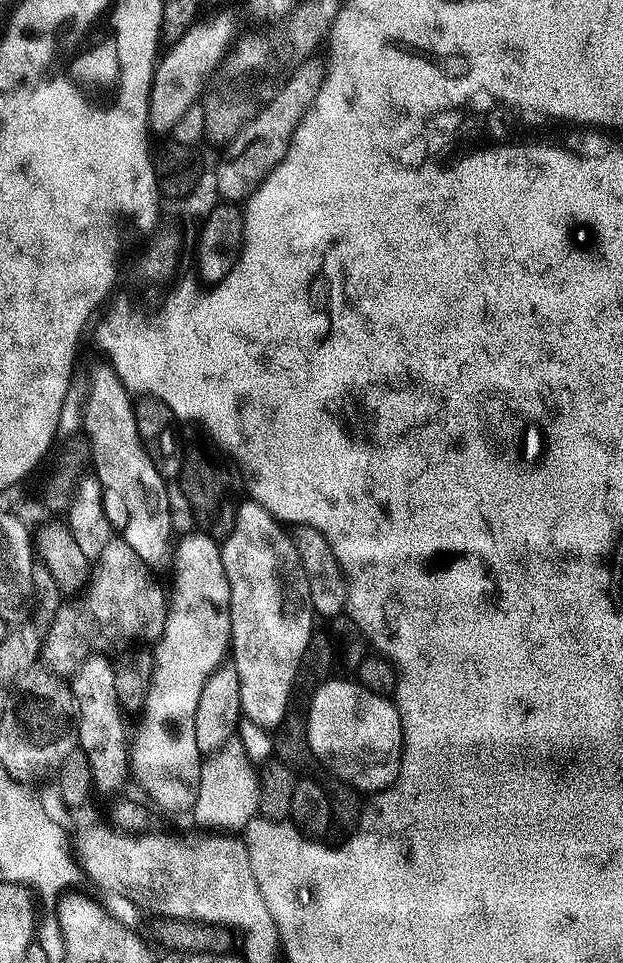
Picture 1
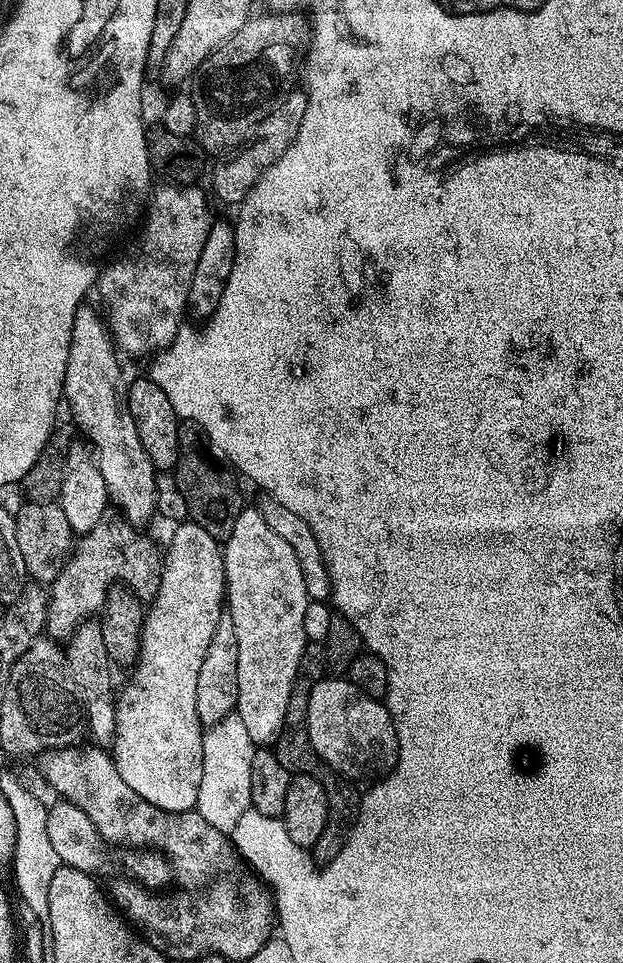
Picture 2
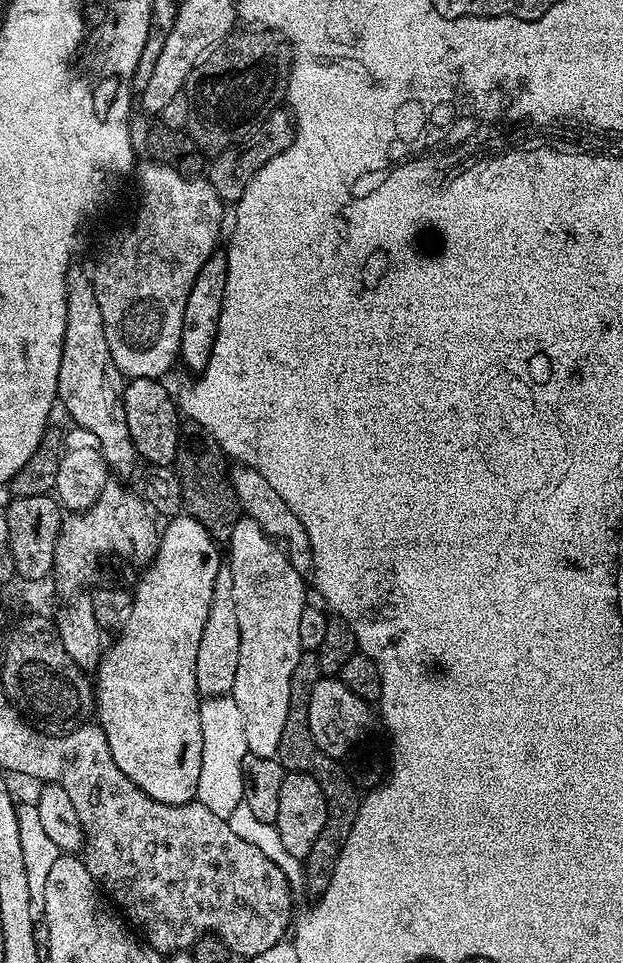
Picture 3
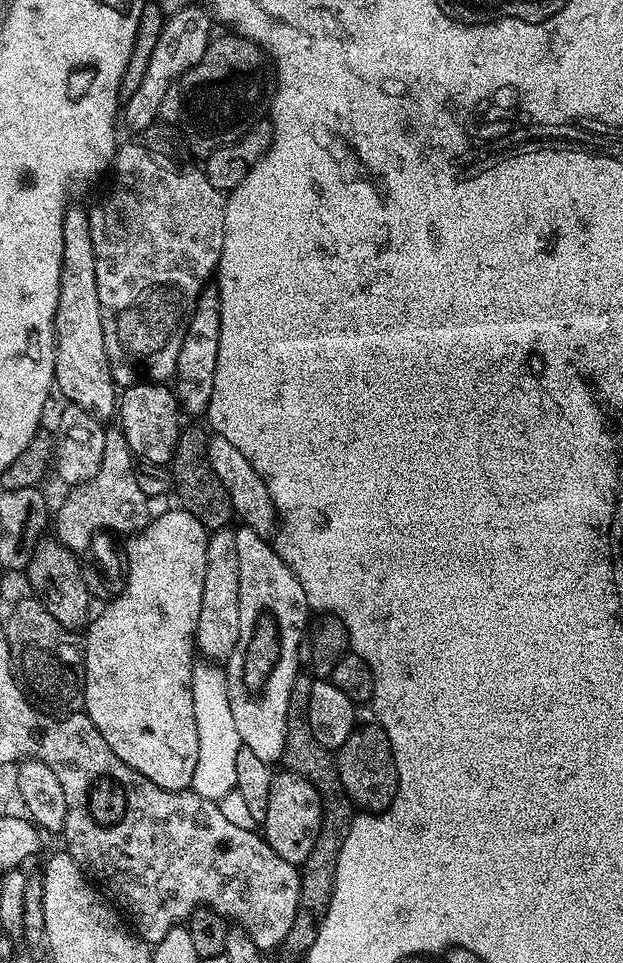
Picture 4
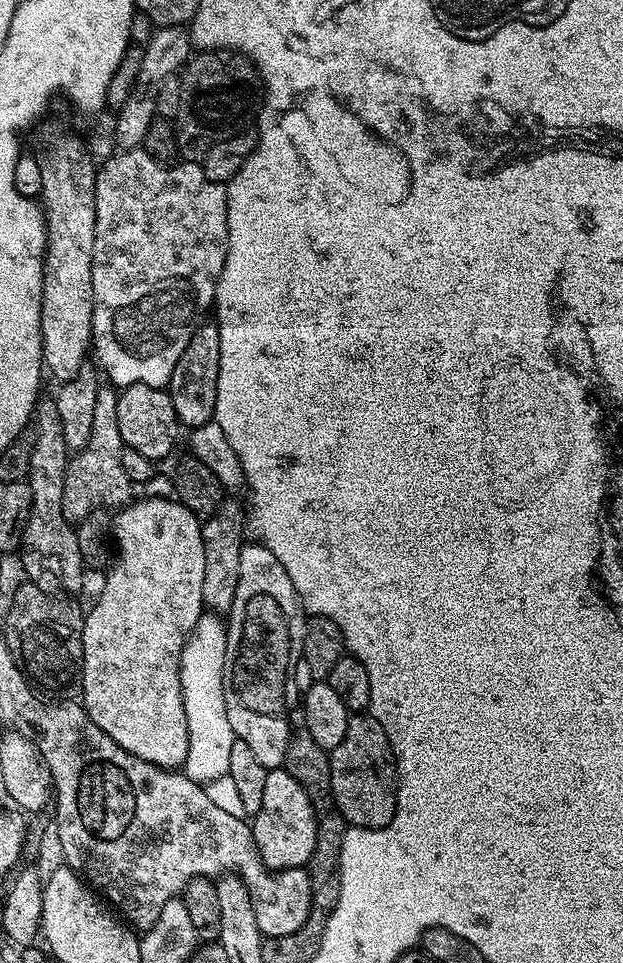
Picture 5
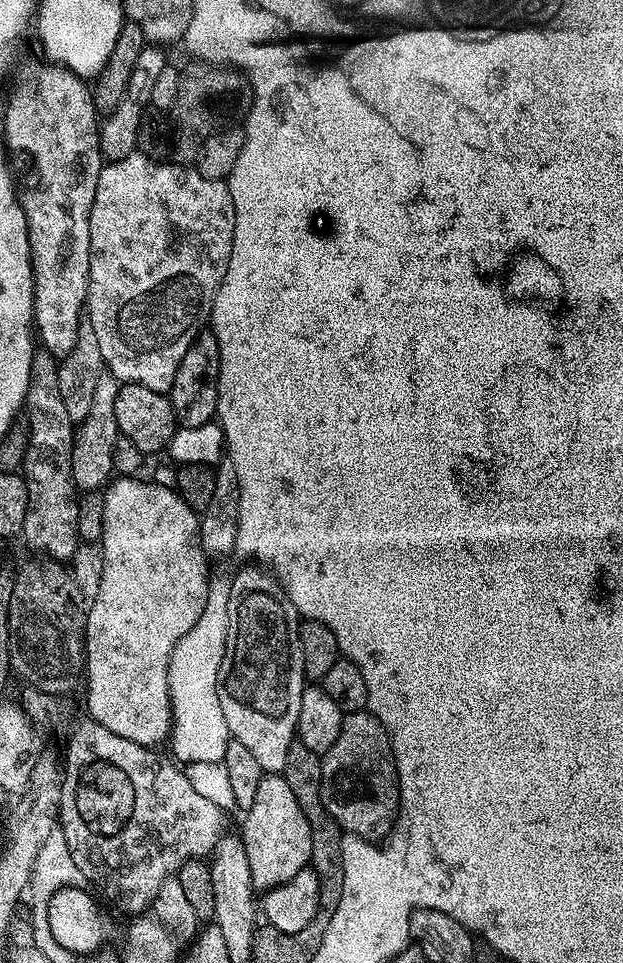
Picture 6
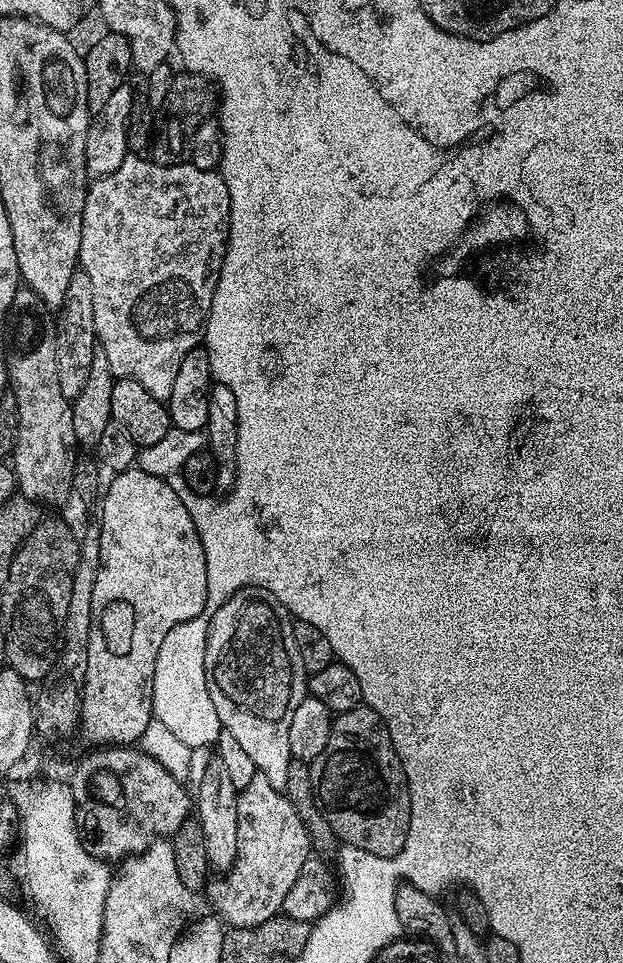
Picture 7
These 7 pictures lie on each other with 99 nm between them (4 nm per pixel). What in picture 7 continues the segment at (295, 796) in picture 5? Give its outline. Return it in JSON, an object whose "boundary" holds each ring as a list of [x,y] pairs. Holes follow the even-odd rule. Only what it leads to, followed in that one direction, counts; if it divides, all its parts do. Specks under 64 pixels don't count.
{"boundary":[[[258,774],[245,788],[239,789],[236,801],[236,861],[227,873],[228,880],[213,879],[207,885],[206,893],[216,907],[215,915],[225,925],[253,928],[283,913],[286,893],[294,887],[298,873],[302,871],[302,862],[310,859],[312,839],[308,837],[302,818],[298,818],[298,810],[294,810],[283,791],[270,786],[270,781],[264,776]]]}

